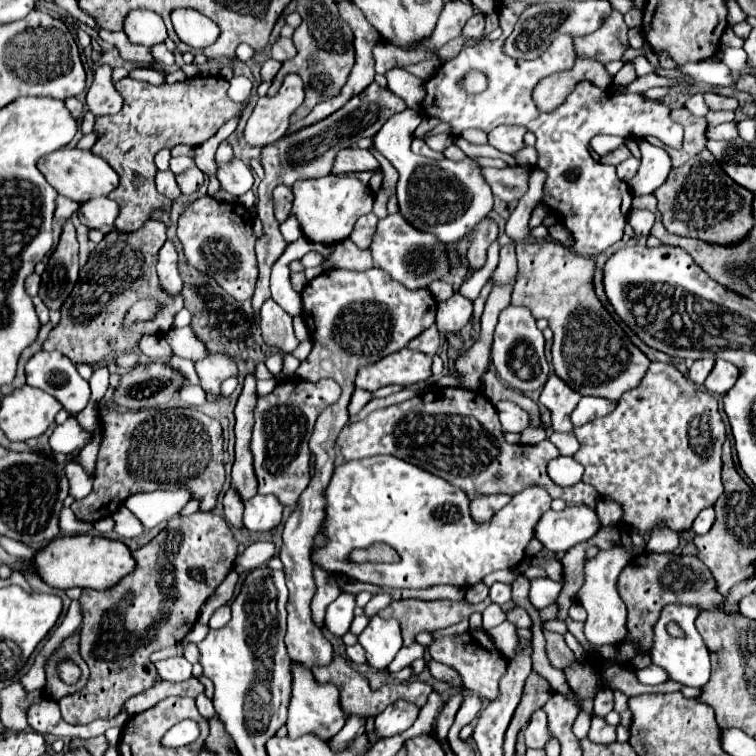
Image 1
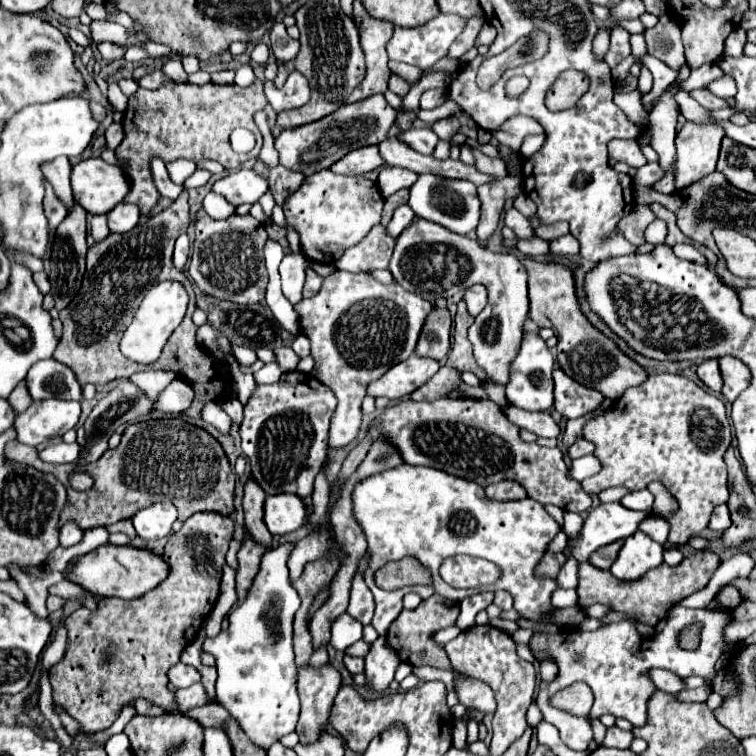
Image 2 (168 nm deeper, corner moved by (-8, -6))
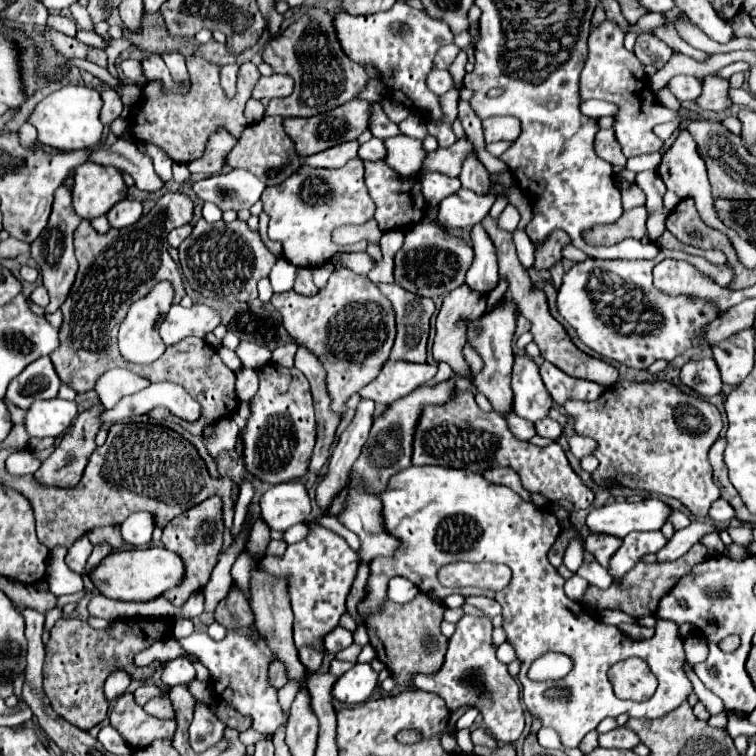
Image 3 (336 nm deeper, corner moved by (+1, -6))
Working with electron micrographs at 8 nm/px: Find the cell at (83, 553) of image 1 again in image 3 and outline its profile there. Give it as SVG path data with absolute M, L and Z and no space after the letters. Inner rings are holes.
M166 548L122 550L108 554L88 576L92 578L96 590L106 598L146 602L174 588L182 580L182 560L178 560L178 556Z

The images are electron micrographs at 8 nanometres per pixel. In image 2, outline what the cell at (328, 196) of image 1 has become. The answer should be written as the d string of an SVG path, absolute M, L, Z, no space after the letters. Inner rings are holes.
M331 170L305 176L295 194L287 196L283 206L285 222L299 234L301 252L323 264L335 264L343 252L359 244L373 226L379 224L383 210L383 196L377 182L367 176L341 176Z

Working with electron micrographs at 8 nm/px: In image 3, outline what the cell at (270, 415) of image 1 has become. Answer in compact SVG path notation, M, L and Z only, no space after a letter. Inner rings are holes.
M266 364L260 374L260 388L250 400L250 418L240 430L244 468L268 484L296 482L308 472L316 444L316 418L306 376L296 368Z

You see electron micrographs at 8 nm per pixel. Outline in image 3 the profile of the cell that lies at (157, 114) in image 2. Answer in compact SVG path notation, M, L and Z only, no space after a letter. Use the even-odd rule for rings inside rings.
M200 56L188 58L188 70L190 70L190 88L186 94L180 92L164 92L162 82L148 82L144 86L144 94L140 102L136 104L134 116L130 120L132 124L132 138L144 144L154 144L162 148L174 162L188 164L204 156L208 138L218 132L220 128L228 130L236 140L240 140L244 126L244 104L252 96L252 88L260 78L258 68L252 62L244 62L238 70L238 84L234 98L228 98L218 82L218 66L206 62Z

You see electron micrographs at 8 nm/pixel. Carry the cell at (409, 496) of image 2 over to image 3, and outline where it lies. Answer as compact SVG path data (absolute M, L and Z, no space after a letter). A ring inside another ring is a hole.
M410 466L406 470L400 470L388 480L388 488L380 494L382 500L382 520L384 520L384 530L398 540L398 548L390 556L378 556L370 562L370 578L364 588L364 598L358 602L358 614L362 622L368 620L368 616L376 614L378 610L384 608L386 602L386 592L388 592L388 582L394 576L402 576L410 580L422 594L444 600L450 594L462 594L462 596L478 596L478 588L444 588L436 572L442 564L450 560L486 560L486 562L500 562L506 564L512 570L512 580L506 588L494 592L486 590L480 592L488 598L494 598L502 604L502 614L504 614L504 632L508 636L508 642L514 646L518 660L522 662L520 668L520 682L522 682L522 698L530 714L540 716L542 726L548 726L560 734L560 742L568 748L576 748L584 734L596 728L596 724L606 718L606 716L620 716L628 714L630 718L658 718L660 714L666 714L674 706L678 706L682 700L686 700L688 692L692 690L692 684L688 682L688 676L684 672L684 638L680 634L680 628L672 620L658 618L658 626L652 638L646 640L632 640L630 636L622 634L616 626L608 626L604 622L598 622L596 618L590 618L580 604L572 604L570 598L564 594L564 578L556 572L556 568L548 562L546 554L550 546L556 542L560 534L560 522L556 520L554 514L546 512L544 508L538 508L530 502L524 502L518 494L512 490L506 490L504 486L494 486L486 482L482 476L470 472L470 470L454 470L454 468L442 468L442 466ZM546 652L564 652L574 660L572 672L558 680L558 682L534 682L528 678L528 668L532 662ZM630 656L638 656L646 660L650 666L650 672L658 680L658 688L654 696L646 702L626 702L614 696L610 692L610 680L608 680L608 668L614 662L626 660ZM550 686L566 686L572 692L572 700L560 702L560 700L546 700L544 690Z

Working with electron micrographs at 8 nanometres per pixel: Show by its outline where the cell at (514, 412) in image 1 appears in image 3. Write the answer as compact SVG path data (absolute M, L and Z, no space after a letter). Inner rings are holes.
M542 418L534 422L536 434L542 438L550 438L550 440L558 440L562 434L562 426L558 422L554 422L552 418Z

